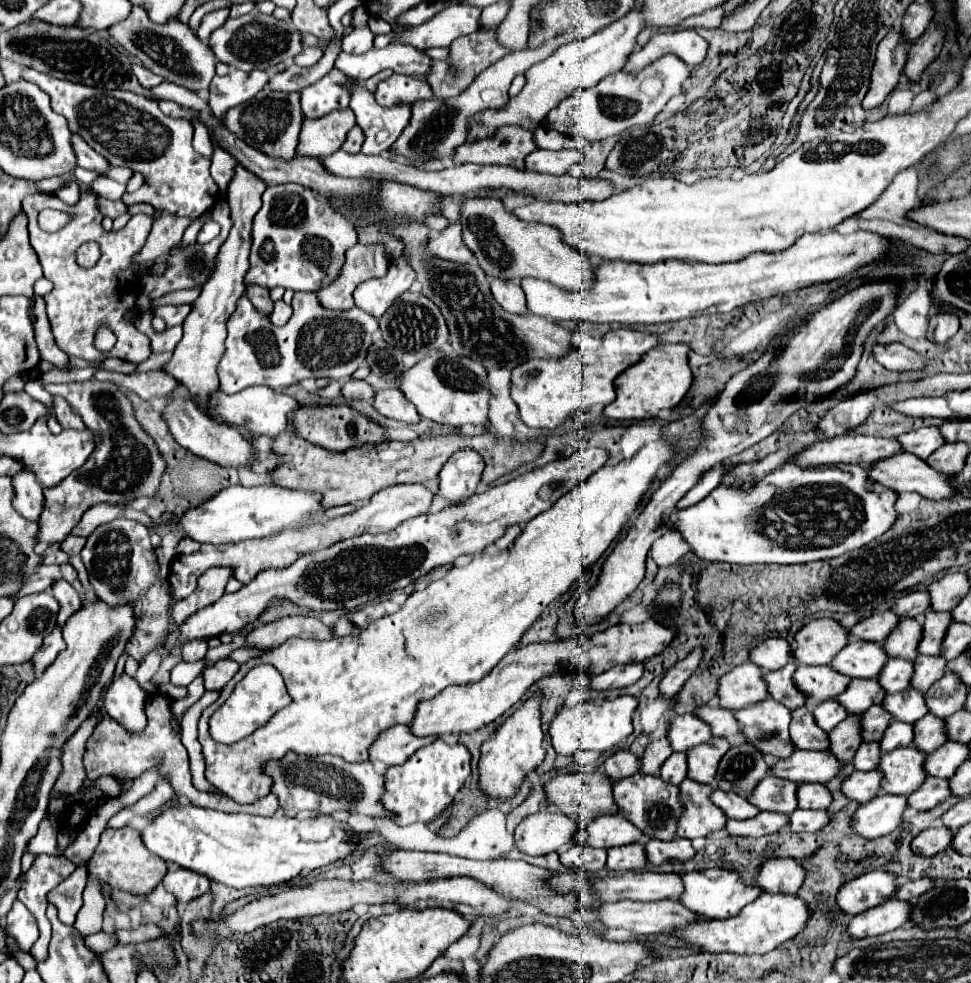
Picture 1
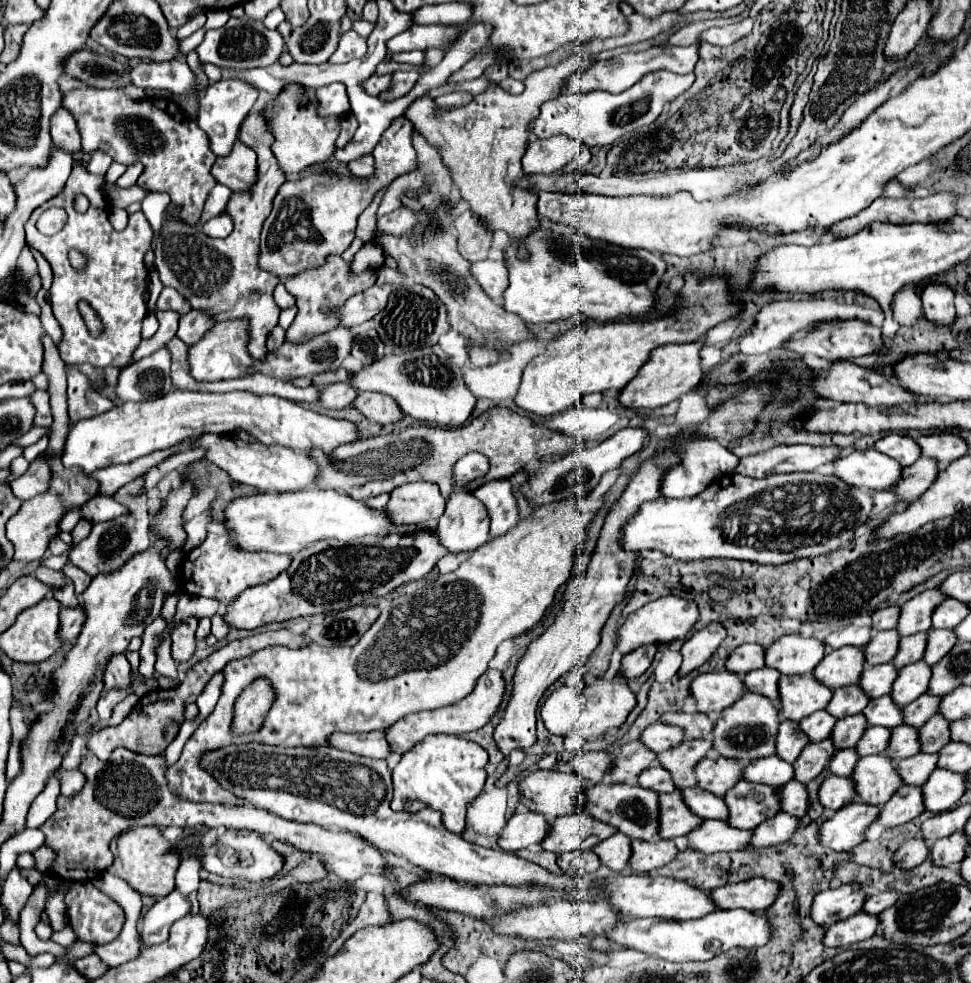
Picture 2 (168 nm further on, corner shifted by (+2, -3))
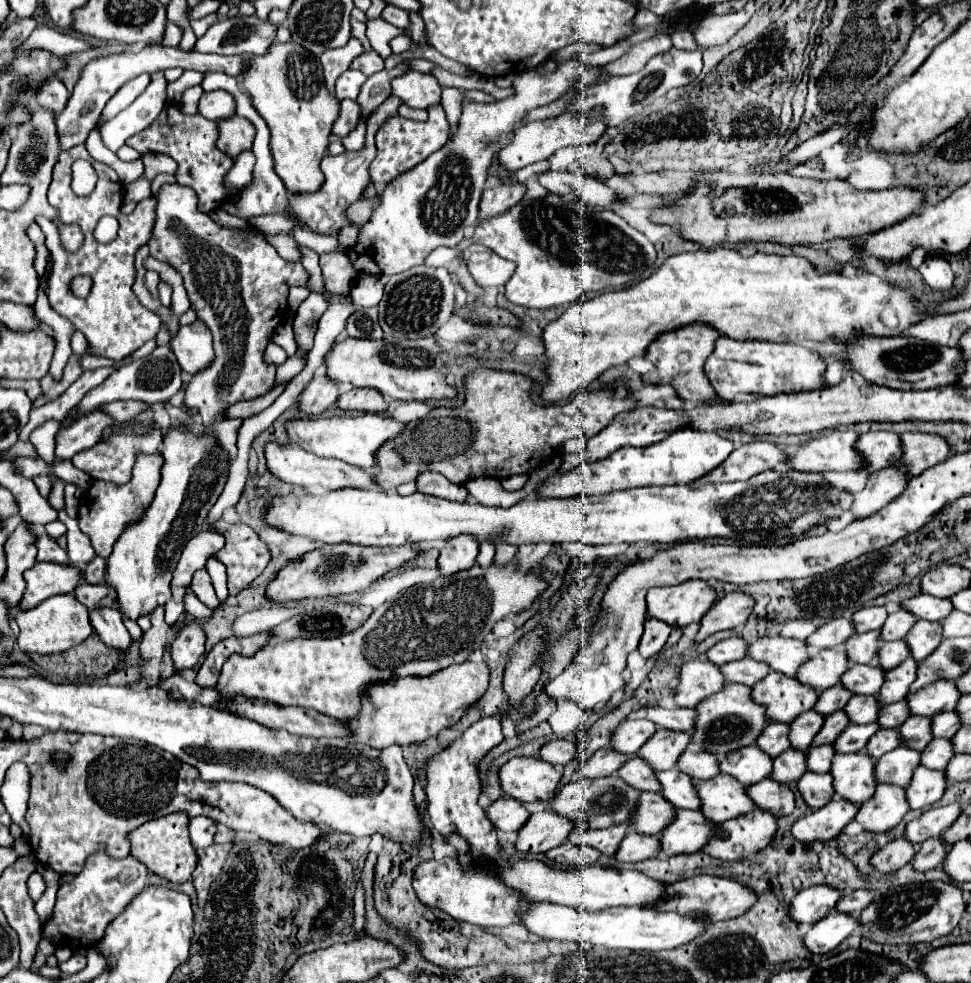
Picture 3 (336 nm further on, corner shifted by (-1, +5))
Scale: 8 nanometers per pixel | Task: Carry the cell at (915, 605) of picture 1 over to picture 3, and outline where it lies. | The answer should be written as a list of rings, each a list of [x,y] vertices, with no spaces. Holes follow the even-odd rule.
[[[885,606],[863,608],[863,610],[855,612],[855,616],[853,616],[853,624],[855,624],[857,632],[877,630],[877,628],[881,628],[881,624],[885,624],[885,620],[887,620],[887,608]]]

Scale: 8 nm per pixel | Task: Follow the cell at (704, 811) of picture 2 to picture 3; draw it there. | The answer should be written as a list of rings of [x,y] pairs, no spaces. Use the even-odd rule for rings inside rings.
[[[665,770],[657,772],[659,782],[663,784],[663,796],[675,806],[685,810],[701,810],[701,800],[697,800],[697,792],[693,792],[691,776],[685,776],[681,770]]]

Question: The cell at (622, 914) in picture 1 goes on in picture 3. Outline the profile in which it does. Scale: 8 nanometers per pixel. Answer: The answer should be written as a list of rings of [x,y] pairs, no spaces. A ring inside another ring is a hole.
[[[457,858],[421,862],[413,874],[413,888],[423,904],[441,908],[455,920],[477,924],[483,928],[517,924],[517,920],[513,920],[513,912],[517,912],[515,906],[521,896],[513,896],[513,892],[509,892],[509,888],[505,888],[505,884],[501,884],[493,876],[493,872],[481,872],[481,868],[461,866]]]

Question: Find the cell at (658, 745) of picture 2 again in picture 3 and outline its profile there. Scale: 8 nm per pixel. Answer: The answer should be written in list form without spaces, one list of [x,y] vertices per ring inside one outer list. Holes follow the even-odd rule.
[[[625,720],[613,734],[613,748],[623,754],[633,754],[657,732],[657,724],[651,720]]]

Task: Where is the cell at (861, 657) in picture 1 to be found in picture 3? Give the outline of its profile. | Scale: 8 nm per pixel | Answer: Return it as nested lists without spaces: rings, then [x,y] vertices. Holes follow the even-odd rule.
[[[825,648],[819,654],[815,652],[795,674],[797,680],[809,684],[817,692],[823,692],[841,682],[841,674],[849,668],[849,658],[843,650]]]

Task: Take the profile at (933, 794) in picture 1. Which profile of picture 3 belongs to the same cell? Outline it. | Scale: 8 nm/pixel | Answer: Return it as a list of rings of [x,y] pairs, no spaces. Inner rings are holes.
[[[879,784],[875,796],[859,808],[855,820],[871,832],[885,832],[895,828],[907,812],[909,802],[905,800],[905,788],[897,788],[895,784]]]

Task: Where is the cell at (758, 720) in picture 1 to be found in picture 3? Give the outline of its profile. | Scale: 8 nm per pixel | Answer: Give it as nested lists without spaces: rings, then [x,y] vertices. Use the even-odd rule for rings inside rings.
[[[725,684],[719,694],[709,696],[697,706],[697,724],[691,744],[705,752],[725,756],[735,748],[755,744],[757,736],[761,736],[761,732],[765,730],[765,724],[765,708],[761,708],[761,704],[751,698],[751,688],[745,684]]]

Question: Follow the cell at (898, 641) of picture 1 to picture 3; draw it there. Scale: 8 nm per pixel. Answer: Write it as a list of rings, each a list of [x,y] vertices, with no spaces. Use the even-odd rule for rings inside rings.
[[[879,630],[855,634],[855,636],[851,636],[851,640],[845,642],[845,652],[847,652],[849,660],[855,664],[875,664],[879,642],[881,642]]]

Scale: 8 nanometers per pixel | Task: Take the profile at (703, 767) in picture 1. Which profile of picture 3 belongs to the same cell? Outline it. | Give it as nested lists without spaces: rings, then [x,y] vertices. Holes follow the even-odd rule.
[[[659,728],[637,754],[655,770],[669,770],[677,766],[681,752],[685,752],[691,740],[693,736],[689,732],[669,732],[667,728]]]

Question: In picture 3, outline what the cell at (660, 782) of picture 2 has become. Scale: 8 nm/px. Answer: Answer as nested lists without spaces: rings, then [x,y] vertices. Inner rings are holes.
[[[633,758],[627,764],[621,766],[619,776],[633,788],[637,790],[653,790],[661,792],[661,784],[657,784],[657,772],[645,764],[641,758]]]

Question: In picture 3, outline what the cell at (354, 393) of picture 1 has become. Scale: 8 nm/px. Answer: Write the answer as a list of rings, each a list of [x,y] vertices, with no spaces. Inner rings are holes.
[[[325,374],[313,376],[313,380],[309,382],[307,390],[301,396],[299,410],[303,416],[319,416],[321,412],[337,404],[337,396],[339,396],[339,386],[333,384],[329,376]]]

